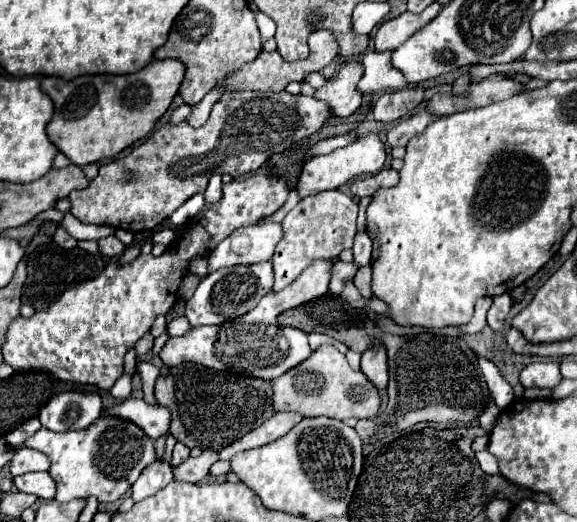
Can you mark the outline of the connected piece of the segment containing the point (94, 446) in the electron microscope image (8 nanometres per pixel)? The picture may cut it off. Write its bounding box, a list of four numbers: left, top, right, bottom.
[24,415,156,503]

